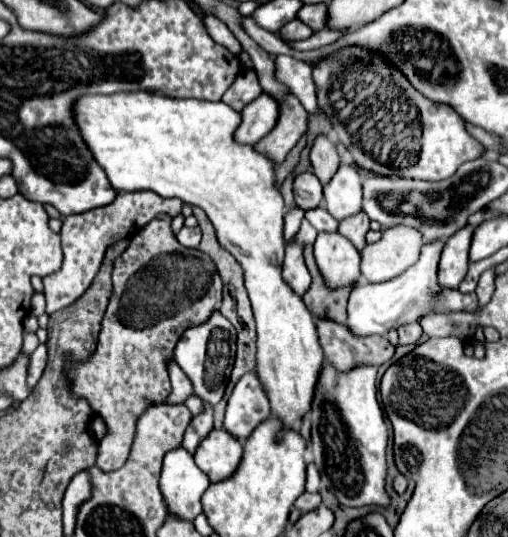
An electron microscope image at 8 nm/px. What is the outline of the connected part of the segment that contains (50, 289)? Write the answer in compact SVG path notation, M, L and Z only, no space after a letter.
M139 190L139 192L119 192L115 202L103 208L95 208L83 214L73 214L63 220L61 228L61 240L63 240L63 268L55 272L55 276L47 276L43 280L45 284L45 298L47 298L47 314L53 314L61 308L67 308L73 304L93 282L95 274L99 272L103 254L109 246L119 242L121 238L135 236L145 224L149 224L157 214L169 214L177 216L181 212L183 202L179 198L161 198L159 194L151 190Z

